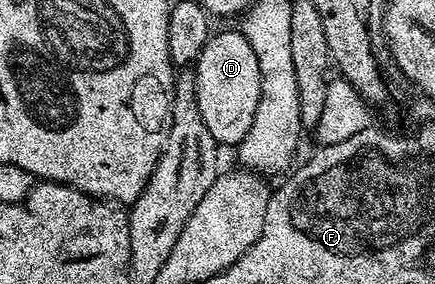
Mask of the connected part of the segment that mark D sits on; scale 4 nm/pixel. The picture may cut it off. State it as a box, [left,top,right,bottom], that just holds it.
[196,29,260,146]

